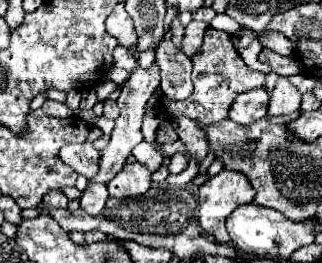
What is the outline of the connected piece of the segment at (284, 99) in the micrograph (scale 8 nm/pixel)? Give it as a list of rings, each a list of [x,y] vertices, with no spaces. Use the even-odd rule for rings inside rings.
[[[278,78],[274,90],[270,92],[270,116],[286,116],[300,108],[300,92],[288,82],[288,78]]]

